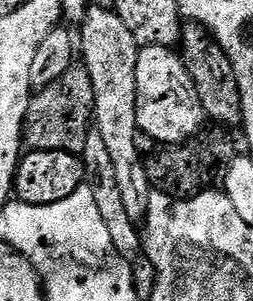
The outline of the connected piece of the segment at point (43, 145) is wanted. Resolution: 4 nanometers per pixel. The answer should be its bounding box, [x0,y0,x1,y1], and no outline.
[24,66,94,154]

